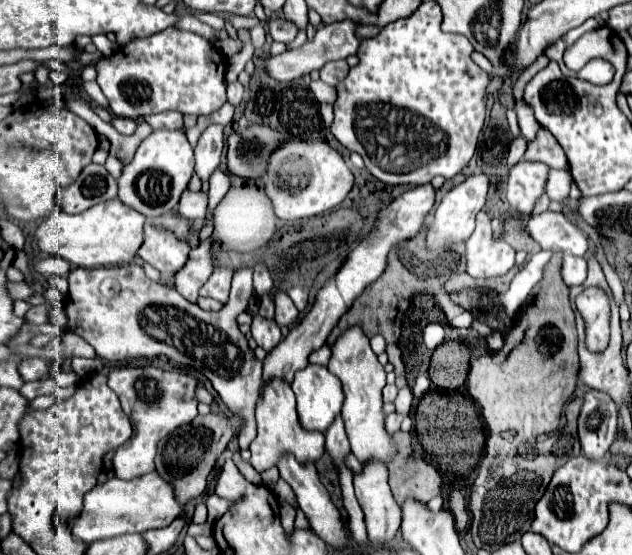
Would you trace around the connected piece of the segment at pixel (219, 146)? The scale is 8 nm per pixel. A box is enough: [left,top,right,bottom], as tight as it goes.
[194,124,224,180]

